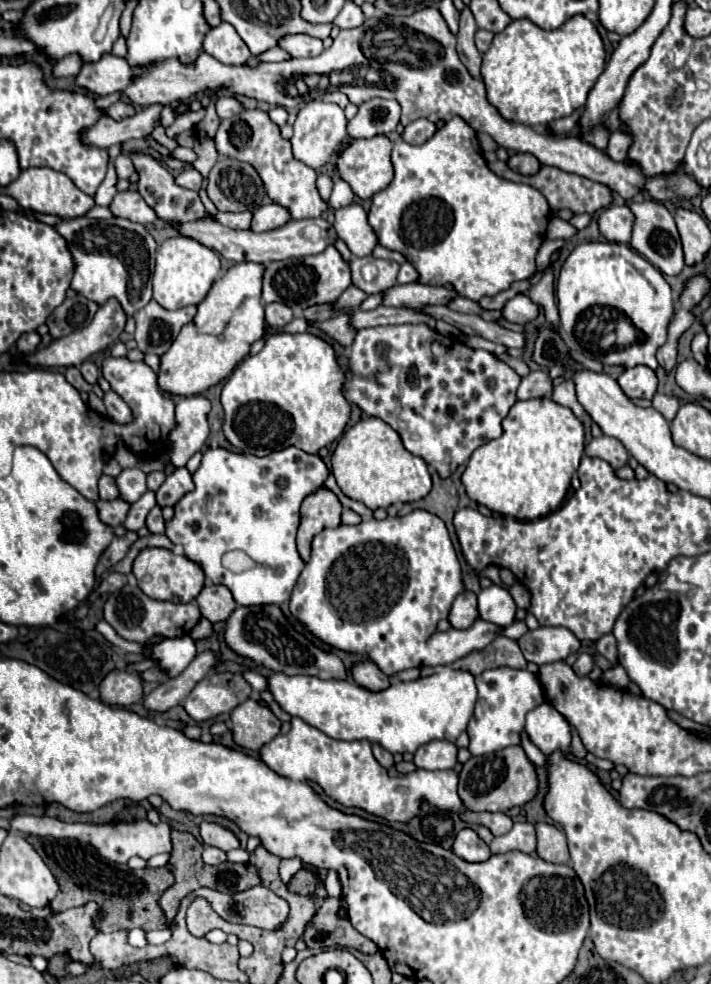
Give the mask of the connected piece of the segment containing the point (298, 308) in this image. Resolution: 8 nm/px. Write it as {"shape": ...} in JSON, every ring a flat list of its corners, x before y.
{"shape":[[328,246,328,250,316,256,290,258,290,260,266,264,264,276,262,276,262,302,264,304,286,302,286,306,290,306,294,314,300,314,304,308,312,304,334,302,350,284,352,284,352,278,350,278,348,262,342,260,342,256,334,246]]}

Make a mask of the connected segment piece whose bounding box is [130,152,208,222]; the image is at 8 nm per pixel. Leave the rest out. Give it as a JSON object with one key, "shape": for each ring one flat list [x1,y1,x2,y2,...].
{"shape":[[132,152,130,160,138,172,140,178,140,196,146,200,146,204,156,212,158,218,168,220,168,222,186,222,186,220,194,220,194,218,206,218,206,208,198,198,198,192,192,190,184,190,180,186,176,186,172,174,150,154,142,154,142,152]]}

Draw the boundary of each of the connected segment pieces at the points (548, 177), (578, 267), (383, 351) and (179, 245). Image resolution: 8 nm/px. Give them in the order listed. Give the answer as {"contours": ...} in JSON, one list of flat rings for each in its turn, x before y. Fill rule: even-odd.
{"contours":[[[540,166,538,174,534,174,534,176,502,176,502,178,512,180,512,182,522,182,522,184,528,184,528,186,540,190,544,194,544,198,548,200,548,204,550,204,552,210,570,208,576,214,582,214,582,212,592,214,592,212,604,210,604,208,608,208,612,204,612,190,606,184,592,182,592,180,582,178,578,174,562,172,560,168,554,168,554,166]],[[586,242,576,246,566,258,560,278,558,278,558,310,560,326,564,330,566,342,572,350,584,358,594,358,606,366,636,366,644,364,648,368,658,368,656,350,668,340,668,326,674,316,674,298,668,282,644,256,632,250,628,244,618,242],[612,308,622,312,634,328,642,330,644,342,632,346,610,346,608,350,600,346,602,334,586,330,596,310]],[[426,324,360,330,352,344,350,368,352,378,344,384,346,400,360,406,362,412,390,424,400,434,404,448,412,454,420,454,442,478,448,478,460,464,466,464,478,446,502,434,500,422,516,402,516,388,520,384,520,376,494,354,442,336]],[[186,236,168,238,156,252,156,270,152,278,154,300,168,310,176,310,188,304,200,304,218,276,220,256,212,248,202,246,200,242]]]}

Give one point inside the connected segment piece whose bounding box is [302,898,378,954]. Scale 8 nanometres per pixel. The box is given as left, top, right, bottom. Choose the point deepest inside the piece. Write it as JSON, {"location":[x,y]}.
{"location":[326,929]}

